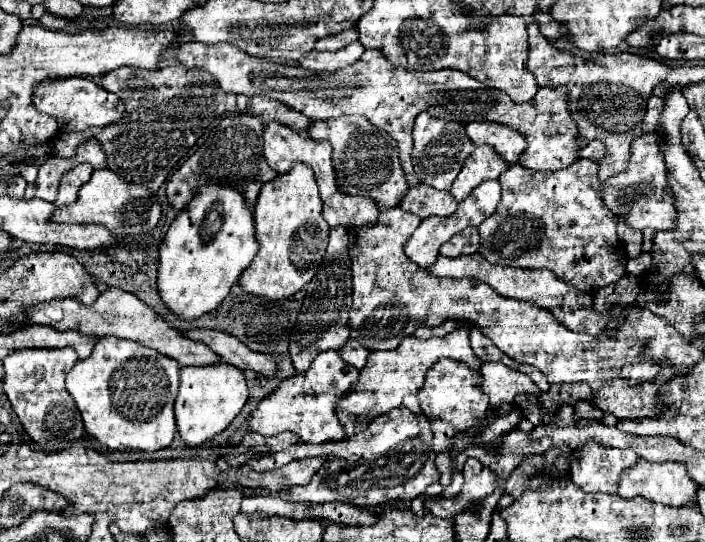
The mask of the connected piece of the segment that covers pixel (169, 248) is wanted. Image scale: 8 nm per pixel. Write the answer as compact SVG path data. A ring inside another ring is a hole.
M221 185L201 187L189 209L175 217L159 247L159 297L175 317L193 321L213 311L229 295L229 289L237 283L255 255L253 211L245 209L241 193Z

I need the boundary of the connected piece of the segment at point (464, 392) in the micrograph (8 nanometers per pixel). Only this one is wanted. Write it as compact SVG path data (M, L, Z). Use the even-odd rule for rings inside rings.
M441 359L429 369L425 383L417 393L417 399L421 401L421 409L423 409L425 417L429 417L429 421L431 421L433 451L437 455L449 451L451 443L447 443L447 441L459 433L465 433L469 429L469 423L473 427L487 417L489 397L481 391L481 381L483 381L483 377L477 371L473 371L467 365L461 365L457 361L449 361L449 359Z

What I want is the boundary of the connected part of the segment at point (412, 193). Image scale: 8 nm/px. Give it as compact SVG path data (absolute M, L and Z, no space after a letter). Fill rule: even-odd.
M419 183L417 187L411 187L399 205L405 211L417 213L421 219L429 217L429 215L447 217L457 209L457 201L453 201L453 197L447 191L429 189L423 183Z

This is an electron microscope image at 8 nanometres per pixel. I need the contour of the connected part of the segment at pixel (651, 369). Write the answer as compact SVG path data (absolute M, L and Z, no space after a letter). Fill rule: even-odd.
M649 363L625 365L625 369L621 371L621 375L623 375L623 377L629 377L629 381L633 381L633 383L649 381L649 379L657 377L657 365L649 365Z

